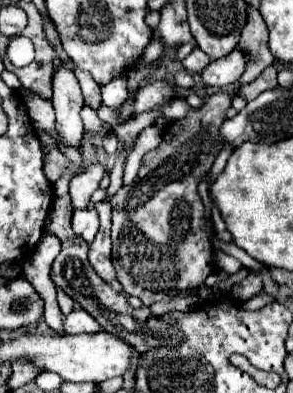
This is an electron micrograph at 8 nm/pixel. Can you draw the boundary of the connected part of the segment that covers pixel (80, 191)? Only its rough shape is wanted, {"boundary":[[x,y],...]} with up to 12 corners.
{"boundary":[[101,163],[73,177],[69,193],[75,209],[89,207],[89,197],[105,175]]}

